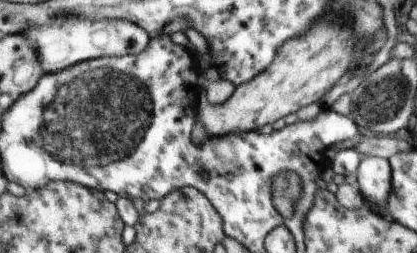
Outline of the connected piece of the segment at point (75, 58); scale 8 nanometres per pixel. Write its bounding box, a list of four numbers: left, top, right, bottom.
[21,18,151,73]

